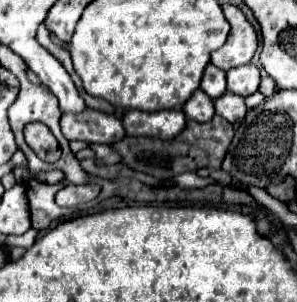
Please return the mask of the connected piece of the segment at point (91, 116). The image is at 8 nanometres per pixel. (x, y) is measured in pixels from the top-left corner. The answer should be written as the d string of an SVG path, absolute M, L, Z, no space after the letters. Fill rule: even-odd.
M84 108L76 114L62 114L60 126L66 140L82 140L88 144L114 144L114 140L122 140L124 136L120 118L92 108Z

